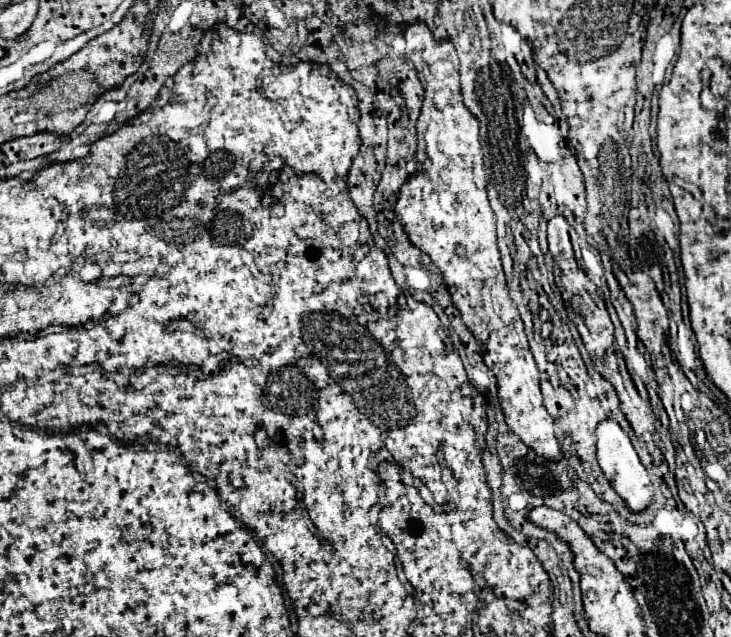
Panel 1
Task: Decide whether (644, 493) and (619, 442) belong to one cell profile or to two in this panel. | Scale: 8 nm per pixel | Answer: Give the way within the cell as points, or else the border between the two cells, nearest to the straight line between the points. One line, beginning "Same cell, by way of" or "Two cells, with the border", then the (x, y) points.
Same cell, by way of (624, 469)

